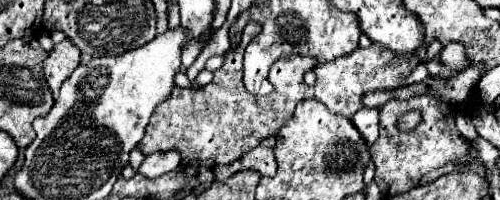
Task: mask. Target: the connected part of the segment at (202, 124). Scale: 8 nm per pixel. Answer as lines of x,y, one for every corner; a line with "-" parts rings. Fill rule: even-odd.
237,46
233,52
229,50
223,68
215,72
211,84
197,90
175,86
169,100
163,100
155,108
145,138
137,148
143,154
179,150
183,164
205,164
207,168
213,168
241,158
267,136
275,136
275,132
279,132
279,128
293,116
297,102
307,96
303,76
317,66
317,60
313,56
289,56
277,60
273,64
277,74
275,80
271,80
275,90
267,96
253,96
243,84
243,52
243,46

